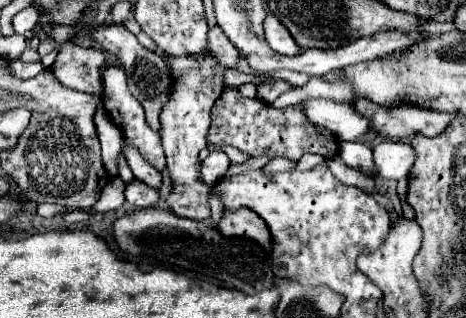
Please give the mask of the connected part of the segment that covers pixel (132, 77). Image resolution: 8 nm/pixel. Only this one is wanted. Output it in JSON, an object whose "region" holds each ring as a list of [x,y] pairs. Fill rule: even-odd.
{"region":[[[102,24],[90,36],[122,64],[122,68],[126,70],[130,92],[138,92],[138,102],[146,110],[146,120],[150,122],[152,128],[158,130],[160,128],[158,116],[162,112],[162,106],[166,106],[166,100],[170,100],[170,94],[172,94],[172,74],[170,74],[170,68],[166,66],[164,58],[160,54],[156,54],[156,52],[146,50],[138,42],[138,38],[126,30],[124,24]]]}

